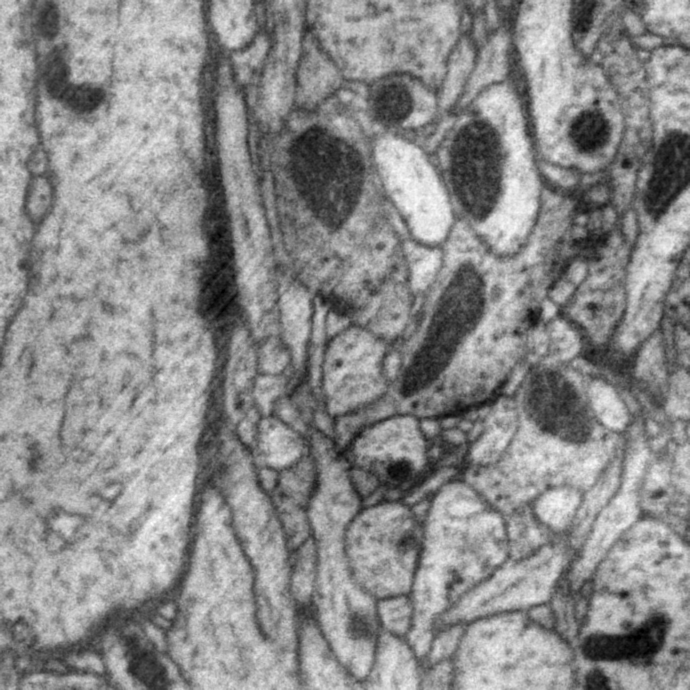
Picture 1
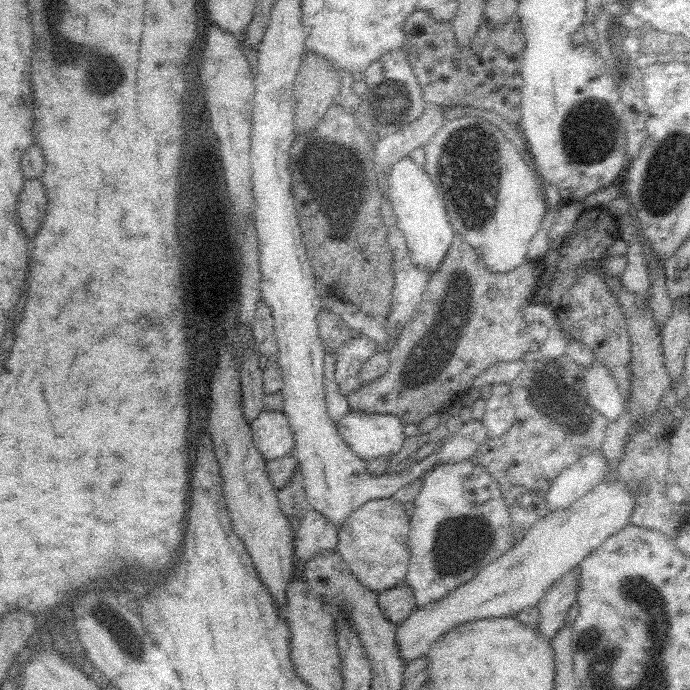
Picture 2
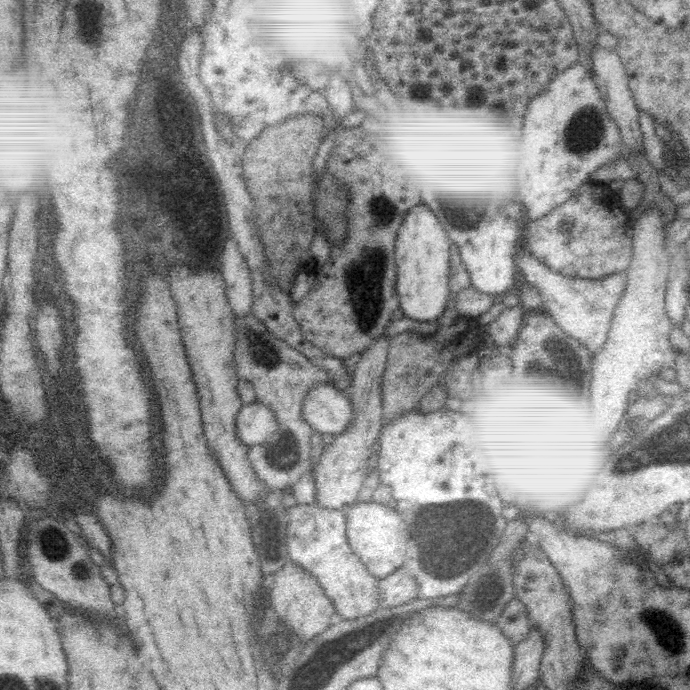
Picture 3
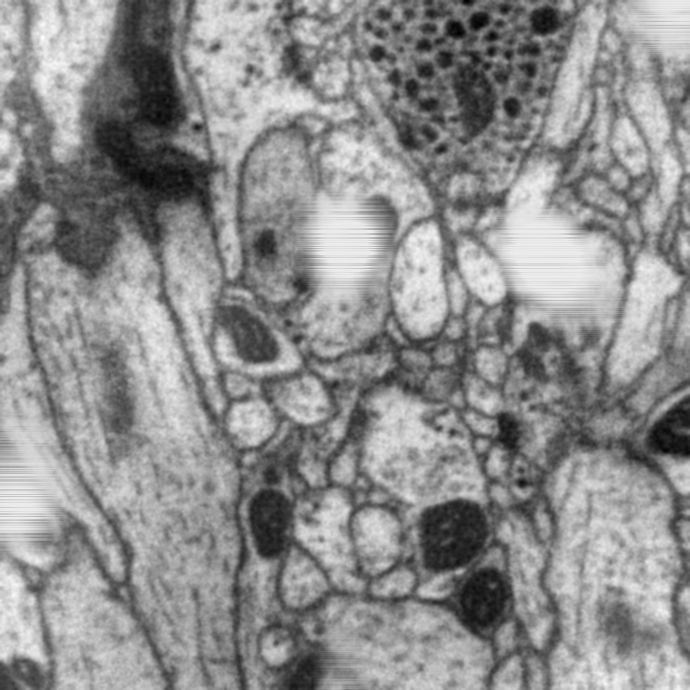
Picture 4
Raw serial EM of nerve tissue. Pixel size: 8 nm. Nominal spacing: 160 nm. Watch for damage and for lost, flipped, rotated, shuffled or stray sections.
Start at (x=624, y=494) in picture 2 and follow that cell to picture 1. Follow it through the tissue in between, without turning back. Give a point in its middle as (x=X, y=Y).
(x=518, y=585)

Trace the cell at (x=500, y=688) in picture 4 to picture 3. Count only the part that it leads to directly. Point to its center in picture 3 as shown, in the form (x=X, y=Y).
(x=528, y=656)

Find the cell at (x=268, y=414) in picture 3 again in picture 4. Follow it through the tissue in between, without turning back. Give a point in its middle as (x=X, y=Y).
(x=250, y=422)

